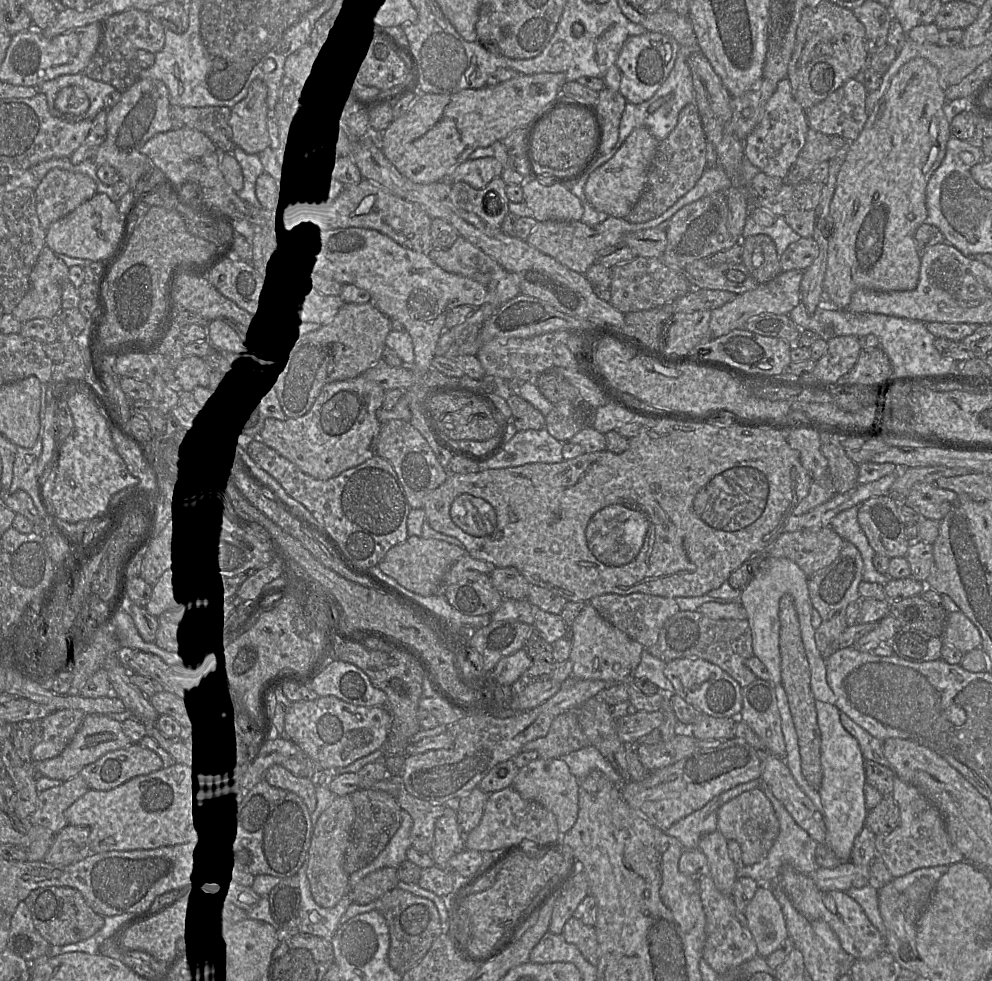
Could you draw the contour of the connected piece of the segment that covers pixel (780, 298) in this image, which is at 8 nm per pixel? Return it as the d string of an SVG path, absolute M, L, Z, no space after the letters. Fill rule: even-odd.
M801 270L782 271L772 280L764 284L759 284L753 290L738 294L732 301L712 310L709 325L709 339L707 340L718 338L734 329L743 328L749 320L761 314L789 315L800 303L802 274L803 271Z

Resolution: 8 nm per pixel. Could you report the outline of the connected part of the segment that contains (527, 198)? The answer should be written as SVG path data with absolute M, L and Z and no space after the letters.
M527 179L522 184L523 202L532 210L537 222L547 220L578 221L583 215L583 206L568 187L545 186Z

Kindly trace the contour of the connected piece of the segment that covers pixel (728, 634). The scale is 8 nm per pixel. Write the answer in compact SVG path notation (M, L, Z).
M680 610L665 622L658 641L646 649L651 655L666 663L685 657L702 658L718 665L741 687L757 679L746 664L747 660L754 655L752 630L748 619L711 619L699 611Z

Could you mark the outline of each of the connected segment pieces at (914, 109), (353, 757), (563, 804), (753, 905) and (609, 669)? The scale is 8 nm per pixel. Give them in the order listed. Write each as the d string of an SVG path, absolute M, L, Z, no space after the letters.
M914 58L905 63L892 78L888 90L869 114L860 135L850 143L829 206L833 231L828 240L823 281L825 305L845 310L852 294L858 289L893 292L911 291L917 287L921 253L915 232L926 222L926 187L944 159L951 137L950 125L944 114L946 102L937 68L924 58Z
M325 696L292 702L284 718L284 736L319 763L324 772L331 773L380 749L391 722L391 714L385 707L357 706L335 696Z
M538 758L519 769L512 787L520 796L535 801L551 811L557 819L560 833L564 835L574 826L578 811L579 780L571 773L569 766L560 758Z
M759 885L743 913L755 940L758 955L763 958L776 951L789 937L785 916L772 888Z
M590 603L575 618L570 630L573 633L570 652L570 660L573 662L572 676L585 680L631 681L645 648L642 644L604 619Z

